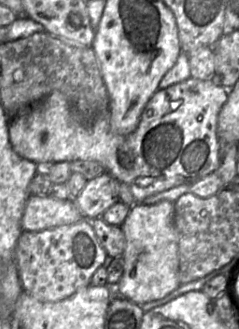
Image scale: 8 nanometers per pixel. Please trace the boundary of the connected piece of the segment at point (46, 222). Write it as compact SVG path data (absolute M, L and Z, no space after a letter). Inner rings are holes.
M31 195L21 219L22 231L43 231L71 225L84 219L74 199L60 200L49 195Z

